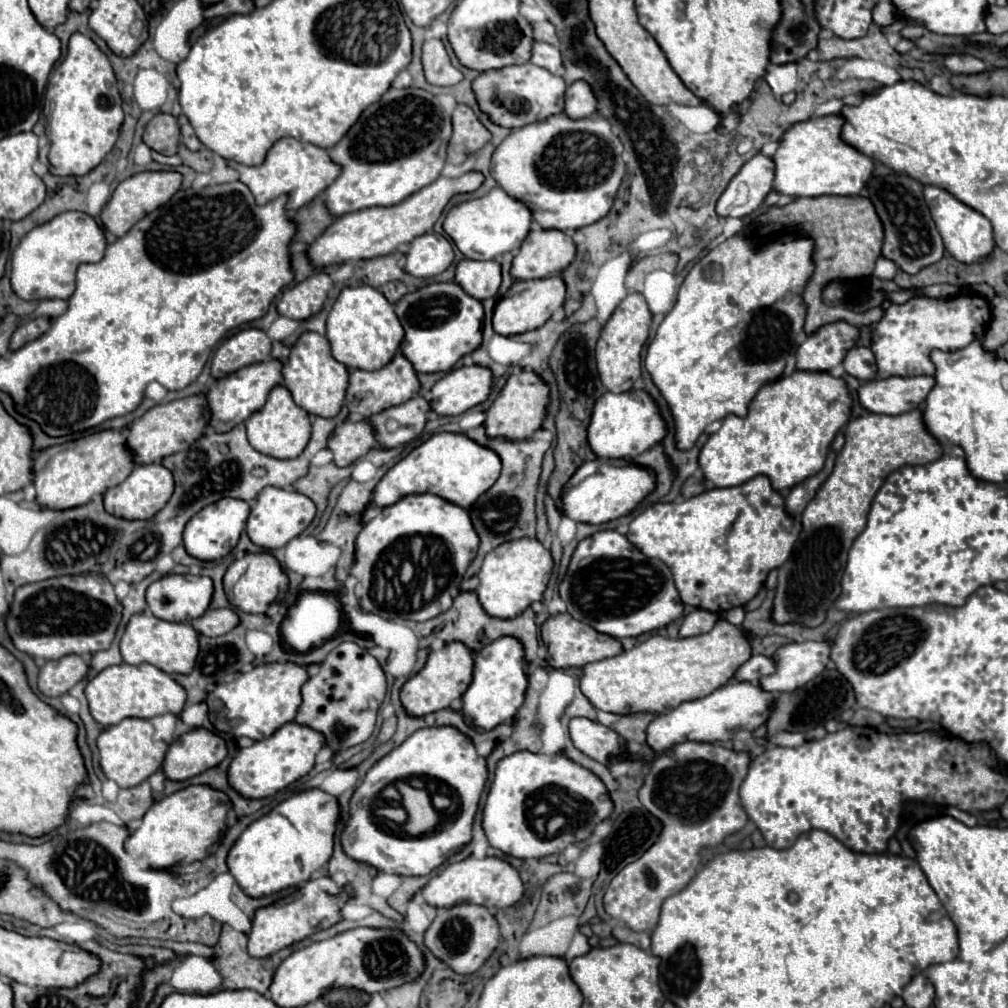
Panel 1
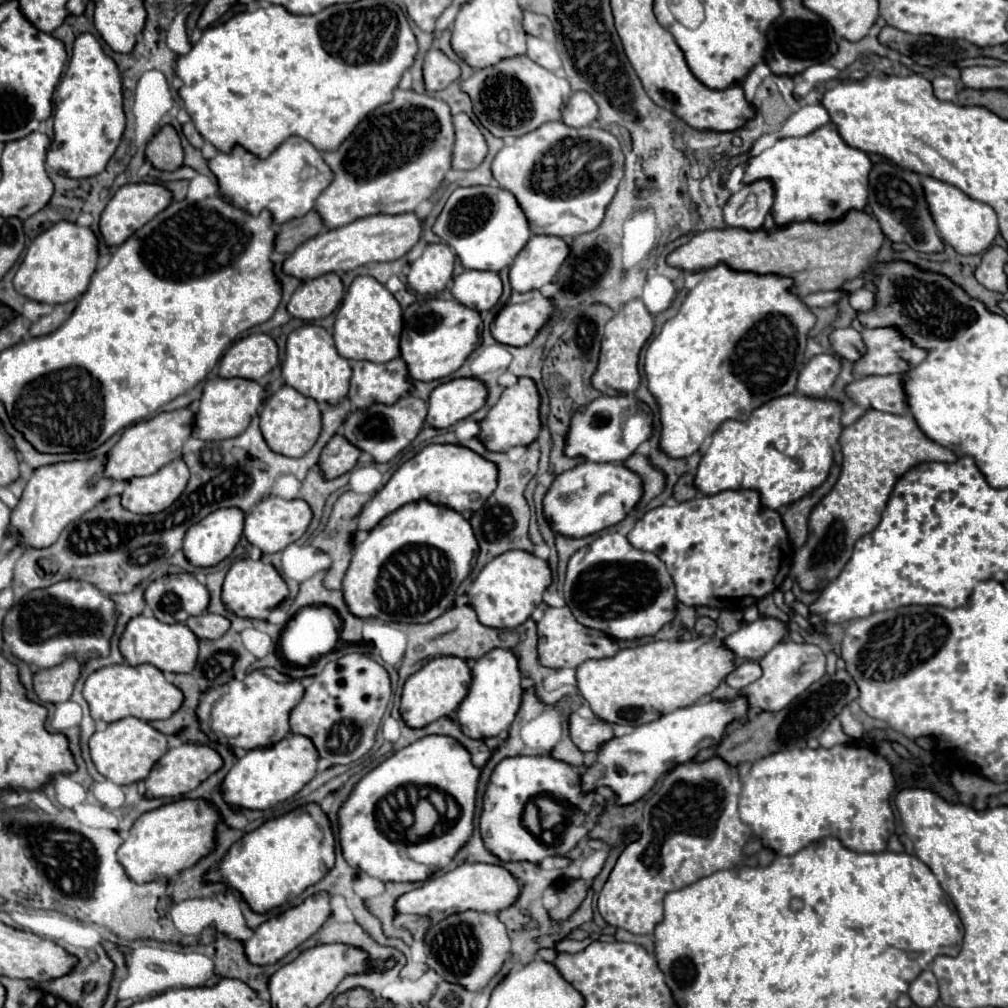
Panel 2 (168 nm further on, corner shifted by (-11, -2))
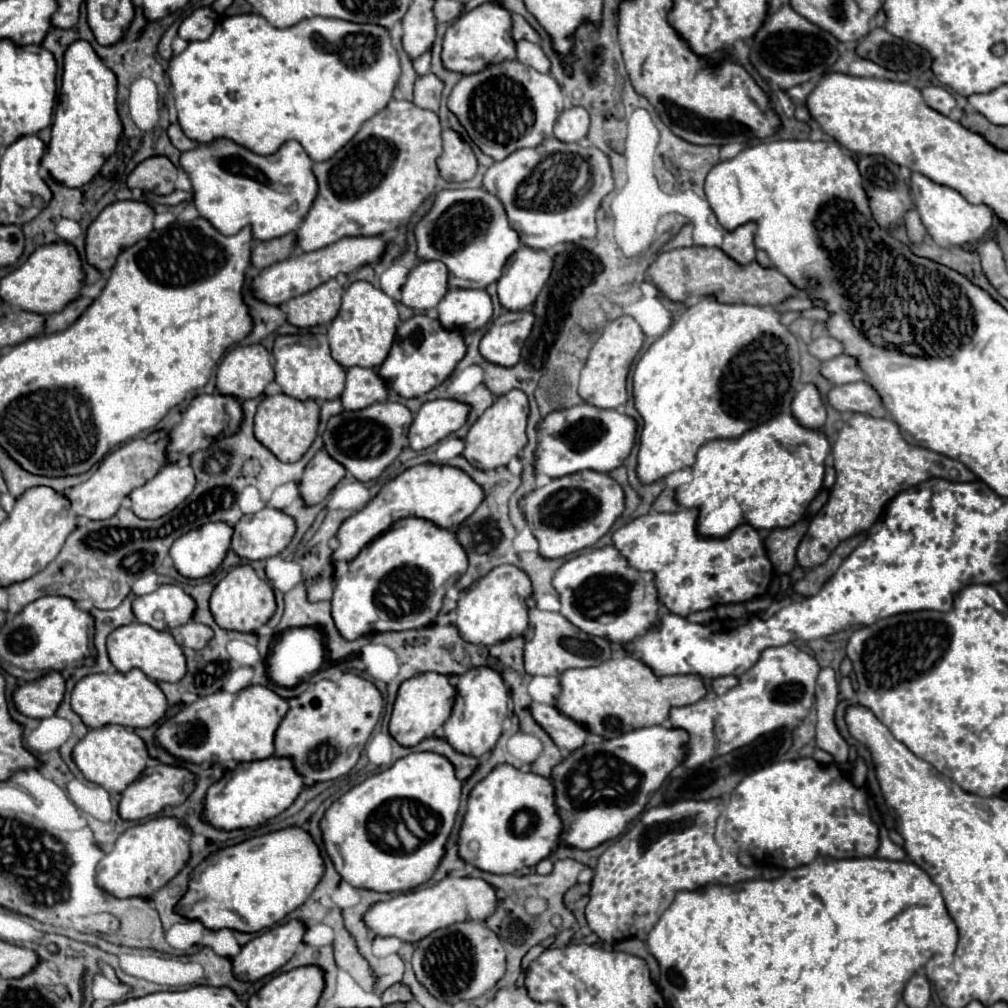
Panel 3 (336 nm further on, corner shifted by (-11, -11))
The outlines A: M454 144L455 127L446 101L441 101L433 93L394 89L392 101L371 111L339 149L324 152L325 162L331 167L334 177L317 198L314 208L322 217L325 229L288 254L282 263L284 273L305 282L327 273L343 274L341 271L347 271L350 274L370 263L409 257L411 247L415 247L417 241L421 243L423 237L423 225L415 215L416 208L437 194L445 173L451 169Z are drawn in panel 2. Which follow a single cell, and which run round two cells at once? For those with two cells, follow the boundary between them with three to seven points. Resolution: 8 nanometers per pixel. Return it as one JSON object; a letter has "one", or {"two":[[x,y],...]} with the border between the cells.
{"A":{"two":[[414,212],[401,212],[399,214],[379,212],[368,214],[340,226],[325,229]]}}

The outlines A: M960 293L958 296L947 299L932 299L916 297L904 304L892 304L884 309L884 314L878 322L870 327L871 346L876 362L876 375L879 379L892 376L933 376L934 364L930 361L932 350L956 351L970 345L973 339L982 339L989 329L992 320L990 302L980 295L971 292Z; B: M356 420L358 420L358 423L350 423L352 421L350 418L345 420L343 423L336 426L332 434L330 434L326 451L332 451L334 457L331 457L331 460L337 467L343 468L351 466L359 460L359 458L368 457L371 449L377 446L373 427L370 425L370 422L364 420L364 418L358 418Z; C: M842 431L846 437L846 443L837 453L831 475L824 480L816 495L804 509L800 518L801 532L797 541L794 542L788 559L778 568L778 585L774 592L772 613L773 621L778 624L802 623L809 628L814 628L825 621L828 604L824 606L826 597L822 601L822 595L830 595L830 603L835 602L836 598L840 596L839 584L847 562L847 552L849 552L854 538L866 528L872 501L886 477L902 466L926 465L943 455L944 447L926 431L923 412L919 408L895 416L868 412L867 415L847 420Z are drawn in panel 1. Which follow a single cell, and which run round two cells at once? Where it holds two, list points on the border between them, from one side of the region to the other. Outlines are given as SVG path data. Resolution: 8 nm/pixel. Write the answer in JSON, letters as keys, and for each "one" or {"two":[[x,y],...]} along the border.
{"A":"one","B":"one","C":"one"}

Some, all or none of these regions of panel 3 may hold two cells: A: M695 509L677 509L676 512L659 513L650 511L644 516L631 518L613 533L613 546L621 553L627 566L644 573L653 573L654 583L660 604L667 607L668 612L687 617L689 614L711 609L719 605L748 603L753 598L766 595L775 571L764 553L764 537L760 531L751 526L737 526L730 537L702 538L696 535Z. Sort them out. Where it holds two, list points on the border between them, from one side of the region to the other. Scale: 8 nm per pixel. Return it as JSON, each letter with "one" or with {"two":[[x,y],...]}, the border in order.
{"A":"one"}

